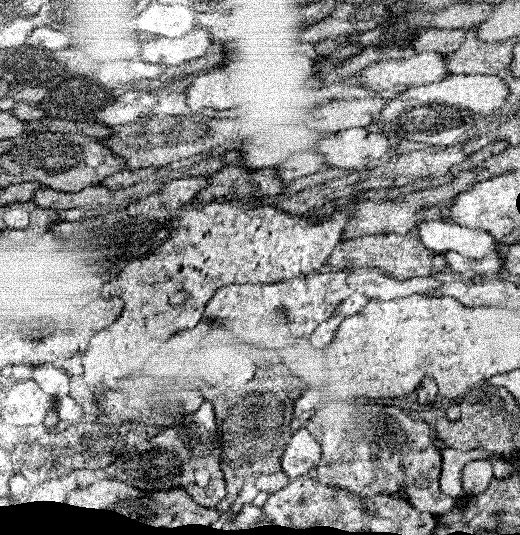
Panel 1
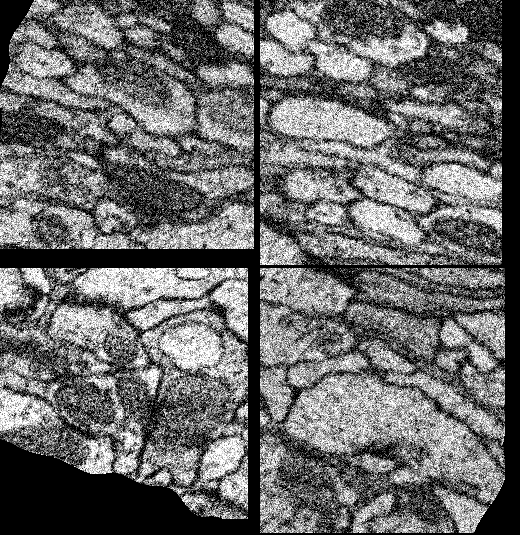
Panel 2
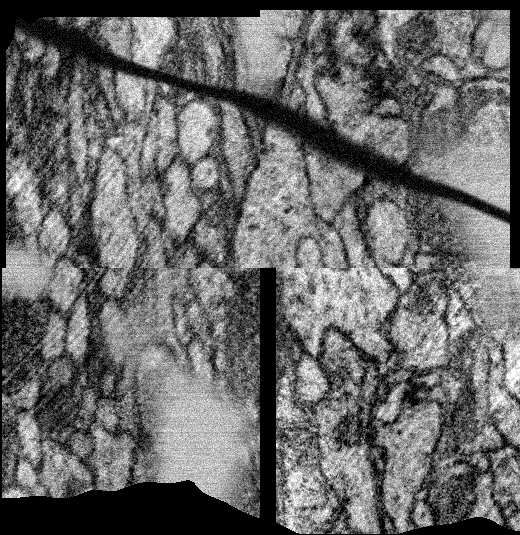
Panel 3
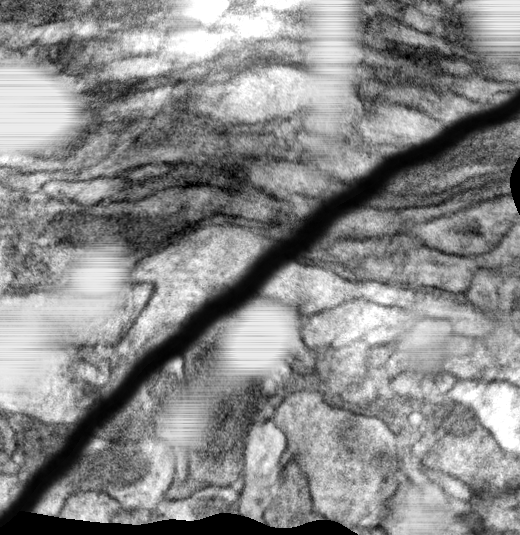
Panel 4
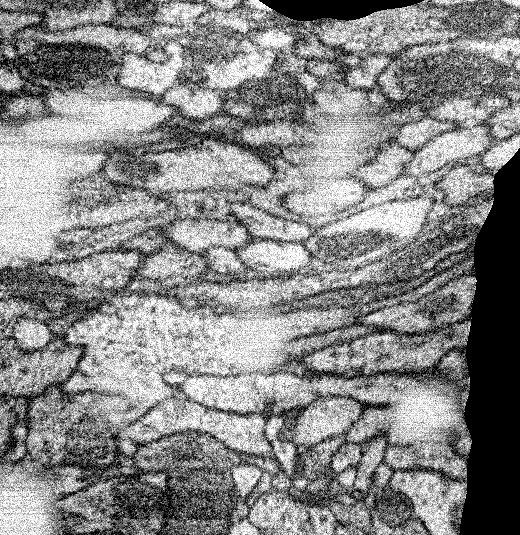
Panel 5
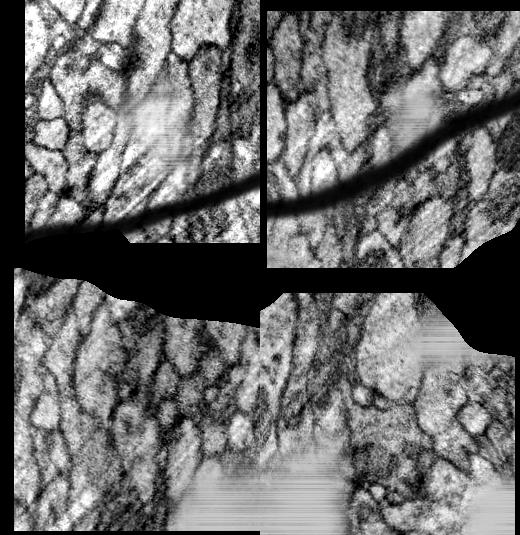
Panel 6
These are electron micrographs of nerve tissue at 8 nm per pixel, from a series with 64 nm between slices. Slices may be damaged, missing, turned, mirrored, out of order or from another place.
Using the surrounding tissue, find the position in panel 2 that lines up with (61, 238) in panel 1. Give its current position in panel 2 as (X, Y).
(125, 170)

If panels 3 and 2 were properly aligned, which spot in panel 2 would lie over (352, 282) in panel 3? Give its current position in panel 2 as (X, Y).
(161, 276)

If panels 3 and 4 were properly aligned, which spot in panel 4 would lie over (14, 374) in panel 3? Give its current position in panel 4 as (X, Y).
(117, 6)

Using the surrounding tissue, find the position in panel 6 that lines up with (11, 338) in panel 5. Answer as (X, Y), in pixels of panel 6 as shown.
(468, 399)

